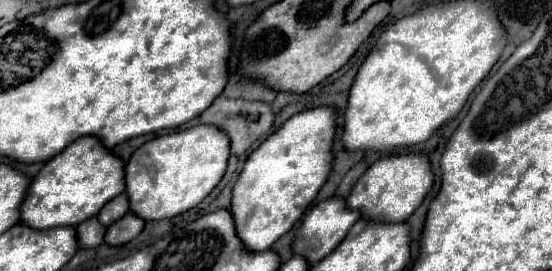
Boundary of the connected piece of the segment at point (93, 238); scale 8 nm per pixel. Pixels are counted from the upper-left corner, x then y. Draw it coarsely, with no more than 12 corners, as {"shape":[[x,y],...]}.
{"shape":[[96,217],[76,227],[80,249],[104,243],[104,227]]}

